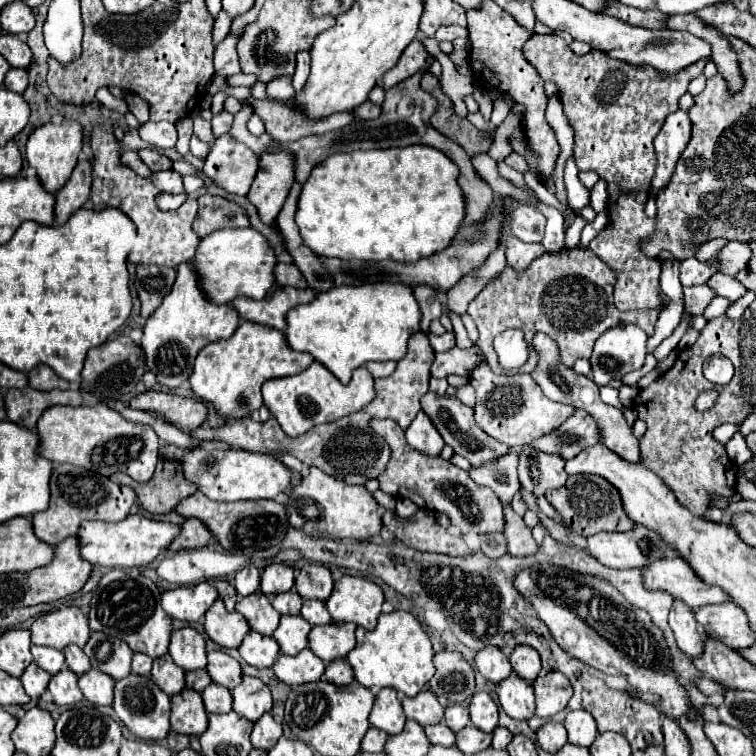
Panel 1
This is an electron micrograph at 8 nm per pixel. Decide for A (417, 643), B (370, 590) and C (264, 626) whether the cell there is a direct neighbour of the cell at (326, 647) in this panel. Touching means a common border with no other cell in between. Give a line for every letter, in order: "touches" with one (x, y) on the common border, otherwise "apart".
A: touches (355, 643)
B: touches (344, 622)
C: apart

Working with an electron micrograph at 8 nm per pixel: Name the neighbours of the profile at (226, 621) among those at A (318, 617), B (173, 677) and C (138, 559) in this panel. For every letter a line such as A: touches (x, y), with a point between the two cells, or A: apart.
A: apart
B: apart
C: apart

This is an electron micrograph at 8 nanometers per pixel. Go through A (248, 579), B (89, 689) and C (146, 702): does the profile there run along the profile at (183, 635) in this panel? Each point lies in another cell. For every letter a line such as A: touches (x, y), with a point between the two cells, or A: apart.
A: apart
B: apart
C: apart

